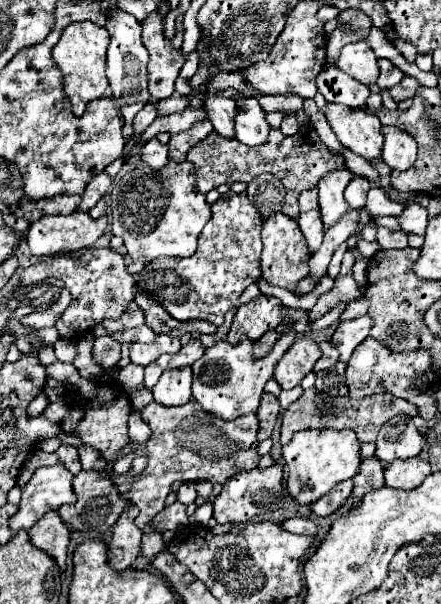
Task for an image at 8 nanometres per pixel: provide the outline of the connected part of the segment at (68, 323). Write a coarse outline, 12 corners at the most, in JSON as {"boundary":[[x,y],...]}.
{"boundary":[[123,255],[41,259],[21,285],[61,279],[73,297],[55,325],[75,339],[135,297]]}

